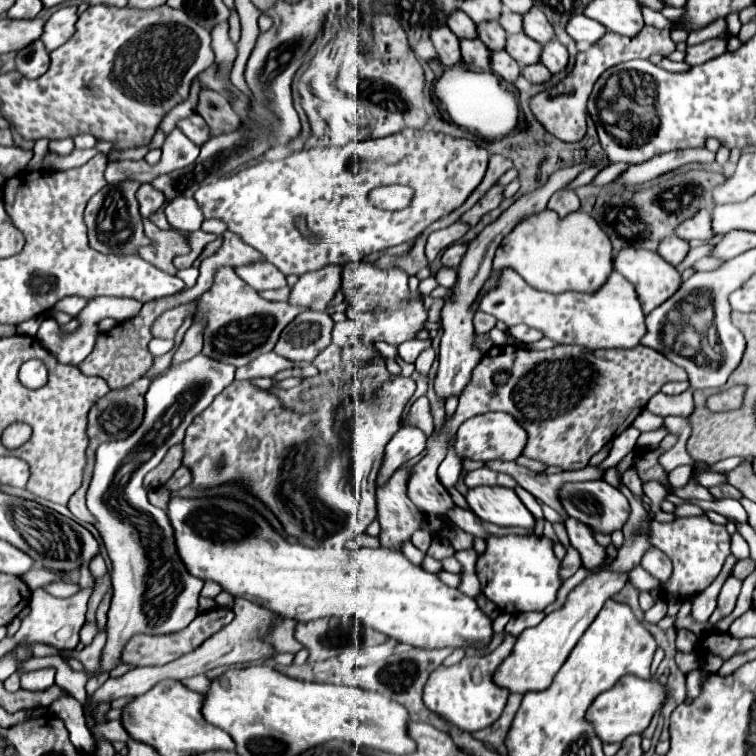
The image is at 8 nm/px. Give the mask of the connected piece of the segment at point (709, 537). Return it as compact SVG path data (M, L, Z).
M706 514L676 518L672 522L652 522L650 532L652 544L666 552L666 556L674 564L672 578L662 590L666 592L666 596L674 596L680 600L706 590L716 580L716 576L720 574L722 566L731 554L731 536L726 527L710 522Z

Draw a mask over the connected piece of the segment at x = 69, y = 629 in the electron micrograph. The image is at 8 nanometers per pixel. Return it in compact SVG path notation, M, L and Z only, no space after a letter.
M84 565L80 567L79 578L82 590L72 598L56 598L56 596L48 594L46 590L36 588L32 592L30 604L28 604L30 614L22 620L20 630L14 636L2 640L2 646L6 648L6 652L10 652L14 648L14 644L20 644L20 642L32 642L32 644L42 642L42 644L48 644L48 646L54 646L54 648L76 648L76 644L80 642L78 632L86 622L86 604L88 604L88 598L92 594L94 582L88 565Z

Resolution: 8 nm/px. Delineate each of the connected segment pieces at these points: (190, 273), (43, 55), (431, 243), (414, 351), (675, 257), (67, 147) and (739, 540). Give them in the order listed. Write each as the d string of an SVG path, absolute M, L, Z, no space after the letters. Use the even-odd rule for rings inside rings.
M190 267L188 269L178 270L176 275L184 280L186 284L184 290L186 290L186 288L191 288L195 285L199 276L199 270L195 267Z
M34 40L16 54L16 70L26 78L42 76L50 66L50 56L42 40Z
M458 222L452 224L452 226L448 226L448 228L432 232L428 236L428 240L426 240L426 258L432 262L444 248L448 248L454 242L458 242L466 232L468 232L468 228L462 226L462 224L458 224Z
M414 338L414 340L408 340L406 344L400 344L400 346L398 346L398 354L400 354L400 358L402 358L402 360L406 360L406 362L416 362L418 354L420 354L422 350L430 348L430 346L432 346L432 344L430 344L430 340Z
M670 236L670 238L666 238L666 240L660 242L658 254L664 256L664 260L670 262L672 266L678 266L686 258L686 252L688 250L690 250L690 244L688 242L684 242L678 236Z
M64 138L64 140L50 140L48 150L50 150L52 154L66 156L66 154L70 154L70 152L74 150L74 144L72 144L72 140L70 140L70 138Z
M736 532L736 534L732 536L732 554L734 554L736 558L748 556L748 542L744 542L744 538L742 538L740 532Z

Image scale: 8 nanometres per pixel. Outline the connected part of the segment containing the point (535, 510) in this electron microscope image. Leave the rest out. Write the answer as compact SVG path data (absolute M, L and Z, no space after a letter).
M516 486L516 488L514 488L514 492L518 494L518 498L528 506L528 510L530 510L536 518L542 518L542 508L540 508L538 500L536 500L528 490L524 490L522 486Z

